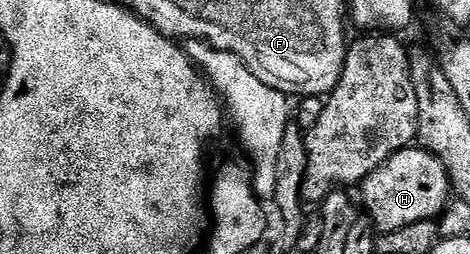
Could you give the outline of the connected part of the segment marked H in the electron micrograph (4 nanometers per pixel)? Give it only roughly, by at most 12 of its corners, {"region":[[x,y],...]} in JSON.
{"region":[[413,144],[358,193],[380,234],[439,219],[452,185]]}

